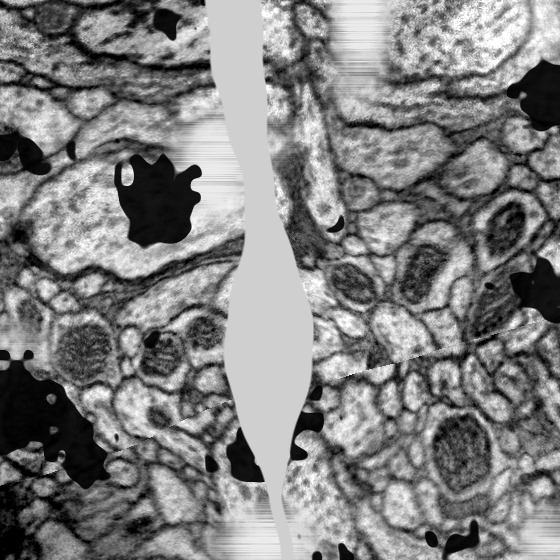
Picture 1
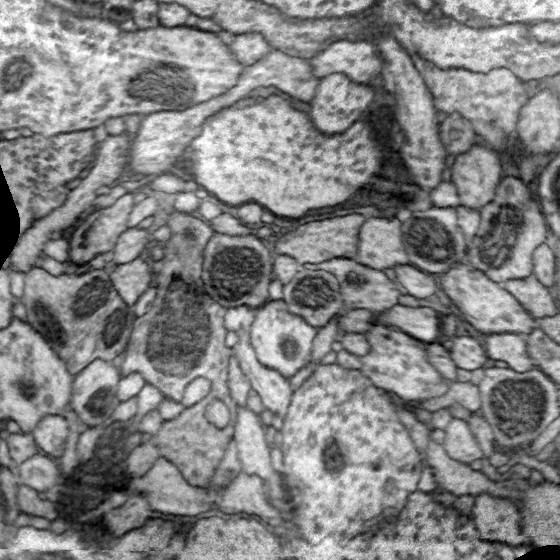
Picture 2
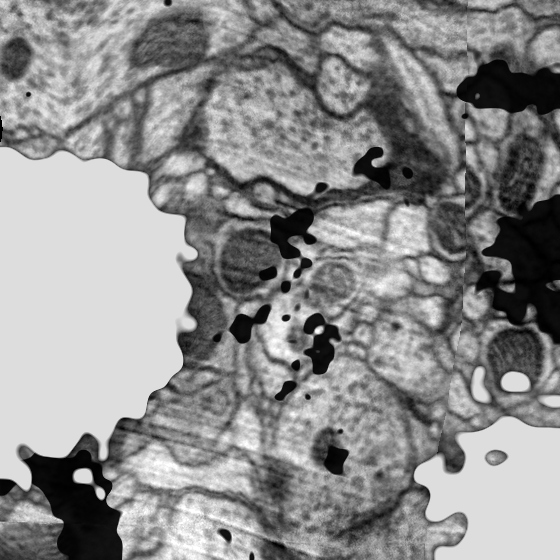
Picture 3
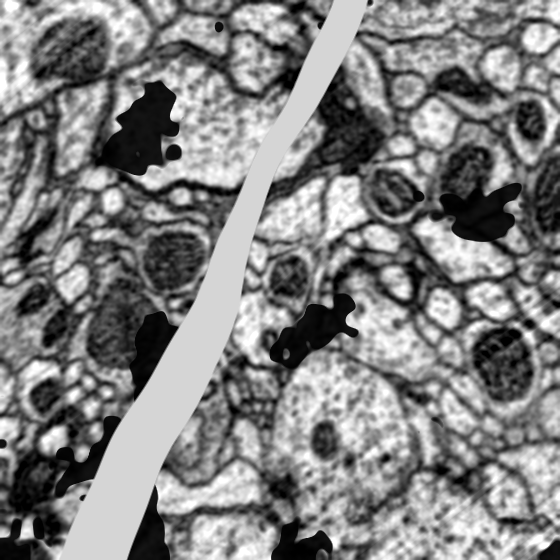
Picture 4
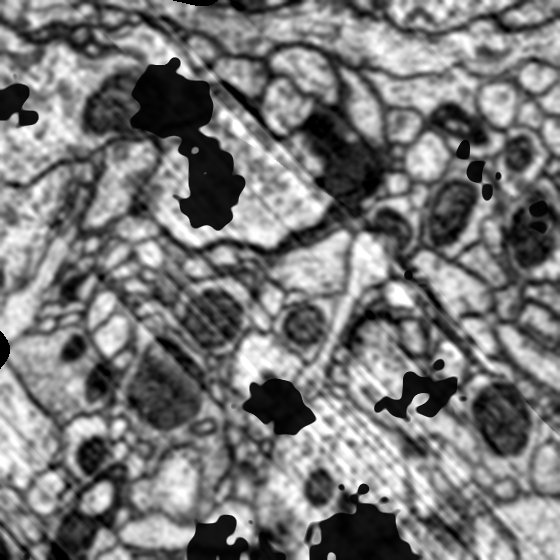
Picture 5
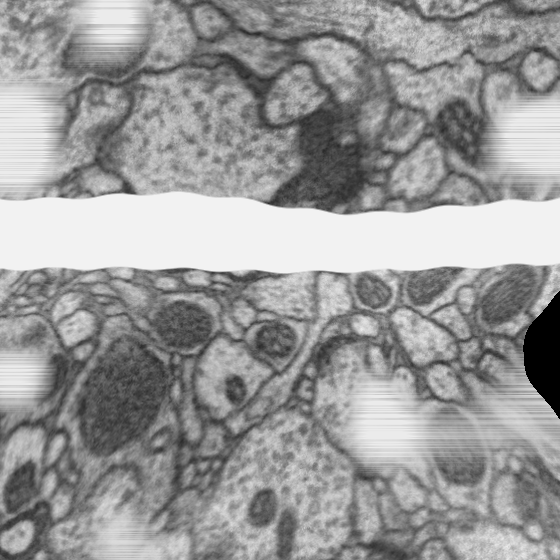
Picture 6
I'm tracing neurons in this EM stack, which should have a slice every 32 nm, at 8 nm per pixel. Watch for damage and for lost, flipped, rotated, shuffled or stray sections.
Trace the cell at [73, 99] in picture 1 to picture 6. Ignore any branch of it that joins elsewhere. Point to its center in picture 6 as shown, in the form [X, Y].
[212, 23]

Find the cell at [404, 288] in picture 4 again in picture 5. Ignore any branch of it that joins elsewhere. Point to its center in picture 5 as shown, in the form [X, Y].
[414, 334]

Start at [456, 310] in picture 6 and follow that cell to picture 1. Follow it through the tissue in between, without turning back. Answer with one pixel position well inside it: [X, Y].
[448, 334]

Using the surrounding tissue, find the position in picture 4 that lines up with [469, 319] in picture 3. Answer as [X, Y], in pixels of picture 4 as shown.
[442, 327]

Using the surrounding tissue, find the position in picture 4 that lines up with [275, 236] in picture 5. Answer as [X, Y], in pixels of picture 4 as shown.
[234, 176]

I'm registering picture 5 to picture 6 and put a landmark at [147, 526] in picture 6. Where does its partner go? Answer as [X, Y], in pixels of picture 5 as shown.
[214, 493]

